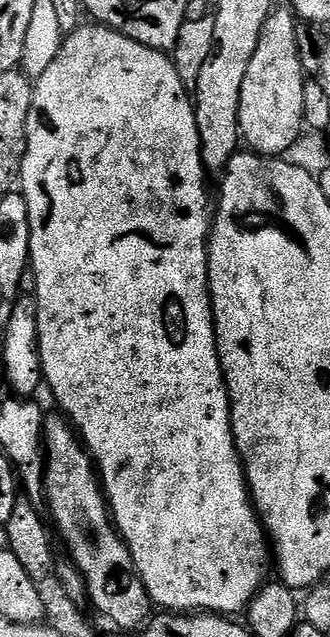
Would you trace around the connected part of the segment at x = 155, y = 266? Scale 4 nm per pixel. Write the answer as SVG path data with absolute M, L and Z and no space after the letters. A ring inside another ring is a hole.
M81 24L73 34L66 37L61 46L59 56L47 67L43 76L35 79L33 88L33 107L27 116L27 148L25 159L21 165L21 177L19 179L19 190L24 195L30 218L30 254L29 261L31 269L35 272L37 281L37 323L39 324L39 352L41 353L41 372L44 385L49 386L55 401L61 405L64 417L68 419L74 430L89 451L93 465L101 479L105 496L109 500L109 508L113 516L113 523L117 525L117 531L127 544L127 548L133 554L137 565L139 576L145 585L150 599L157 602L169 612L208 612L218 616L237 616L240 612L248 611L249 601L261 591L271 570L271 542L267 537L267 531L261 521L261 515L253 504L249 492L249 484L245 480L245 468L241 455L237 452L237 445L233 439L233 421L229 411L229 390L225 387L225 374L221 370L221 361L217 351L217 333L213 327L213 300L209 296L209 235L211 233L211 202L208 202L209 194L205 191L205 177L207 171L201 159L201 141L199 140L199 128L195 124L195 112L193 111L193 100L190 91L179 80L179 72L175 68L172 57L168 53L152 50L127 36L123 36L118 30L110 30L108 26L100 24Z

